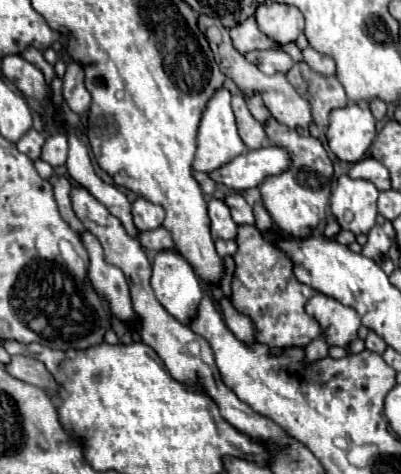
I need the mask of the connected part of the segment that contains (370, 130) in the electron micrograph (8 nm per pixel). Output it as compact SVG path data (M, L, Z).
M348 103L348 107L332 111L326 137L330 151L338 159L350 163L364 159L376 137L376 119L370 107L364 103Z

